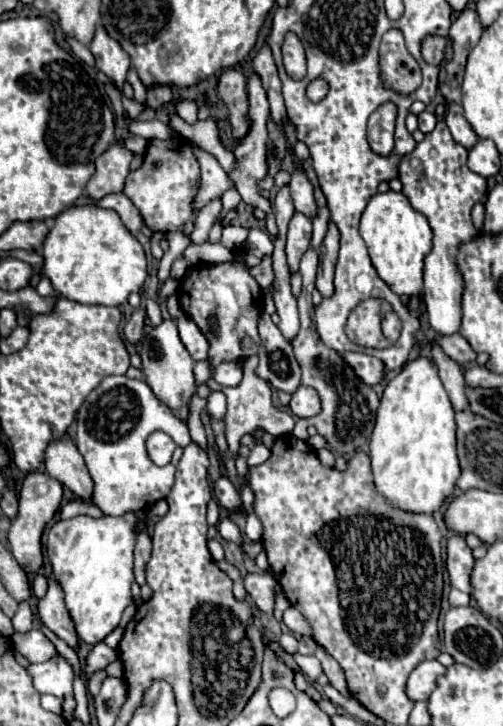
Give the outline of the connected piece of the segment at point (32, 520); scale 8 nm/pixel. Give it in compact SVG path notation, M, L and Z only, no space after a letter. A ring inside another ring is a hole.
M38 470L26 474L22 488L20 488L20 512L18 512L18 518L12 522L8 540L10 540L10 550L16 558L16 562L22 564L28 574L38 572L42 566L40 536L42 536L44 526L52 520L52 516L60 508L60 500L62 500L62 484L60 482L50 478L46 472L38 472Z

